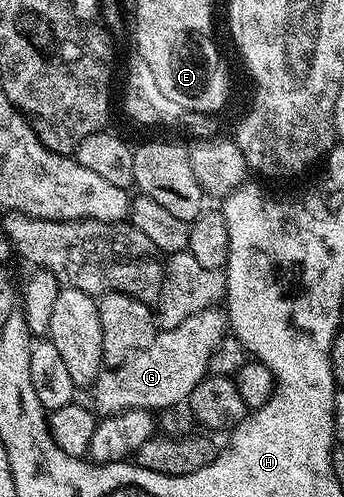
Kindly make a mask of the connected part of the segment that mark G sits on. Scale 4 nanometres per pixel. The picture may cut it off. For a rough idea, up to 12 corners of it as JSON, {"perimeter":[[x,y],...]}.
{"perimeter":[[219,306],[101,370],[101,416],[181,406],[228,330]]}

